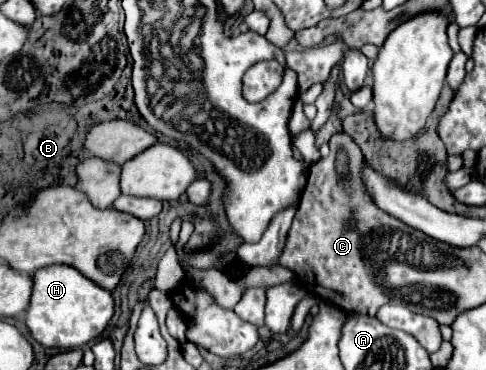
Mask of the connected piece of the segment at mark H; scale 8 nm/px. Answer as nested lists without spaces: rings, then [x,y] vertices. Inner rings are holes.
[[[49,265],[33,273],[35,289],[25,323],[31,335],[45,347],[75,349],[97,339],[115,315],[113,293],[93,283],[81,271],[69,265]]]

